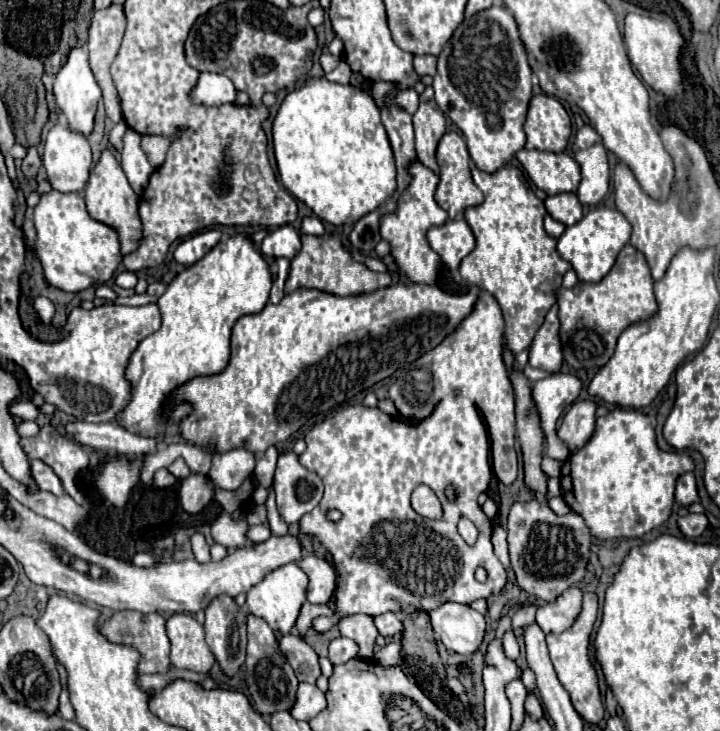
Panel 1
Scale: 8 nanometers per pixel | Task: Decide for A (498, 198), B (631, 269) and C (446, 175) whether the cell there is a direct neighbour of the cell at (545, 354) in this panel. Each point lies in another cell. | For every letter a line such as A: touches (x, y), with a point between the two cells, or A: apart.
A: touches (540, 325)
B: touches (558, 334)
C: apart

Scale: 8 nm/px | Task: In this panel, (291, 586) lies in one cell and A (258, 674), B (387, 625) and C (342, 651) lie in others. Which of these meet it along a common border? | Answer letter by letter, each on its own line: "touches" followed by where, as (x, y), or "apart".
A: touches (265, 623)
B: apart
C: apart

